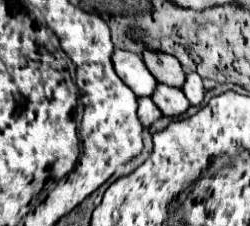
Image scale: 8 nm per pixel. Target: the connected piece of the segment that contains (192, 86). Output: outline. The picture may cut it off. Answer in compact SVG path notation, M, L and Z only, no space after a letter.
M186 74L186 84L184 84L182 92L186 94L186 98L190 100L192 106L198 106L198 104L204 100L202 78L200 78L198 74Z

